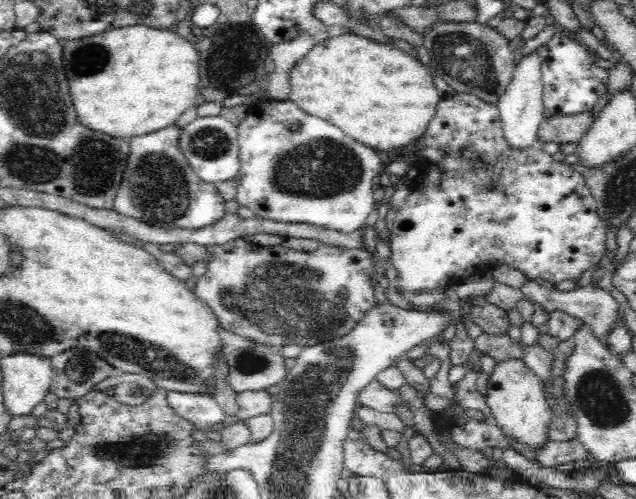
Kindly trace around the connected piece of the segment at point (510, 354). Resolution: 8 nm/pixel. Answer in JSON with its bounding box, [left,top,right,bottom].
[474,332,524,362]

